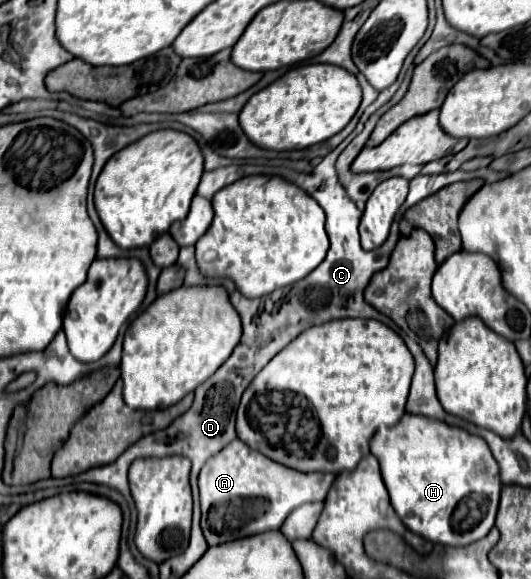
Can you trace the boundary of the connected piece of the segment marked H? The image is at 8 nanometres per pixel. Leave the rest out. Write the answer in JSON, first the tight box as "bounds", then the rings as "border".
{"bounds":[370,413,502,547],"border":[[[406,413],[398,425],[376,431],[370,451],[380,461],[394,511],[412,533],[432,543],[464,547],[486,537],[494,527],[502,485],[484,439],[442,421]]]}

